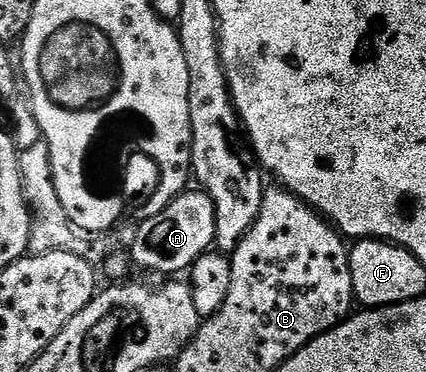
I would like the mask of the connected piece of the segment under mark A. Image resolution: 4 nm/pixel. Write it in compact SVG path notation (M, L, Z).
M188 191L172 199L156 217L147 217L136 227L130 260L151 273L186 274L198 257L214 246L216 229L213 201L209 195L202 191Z

